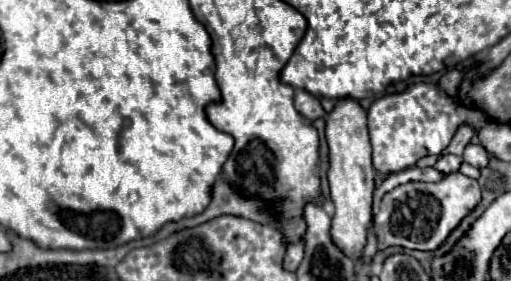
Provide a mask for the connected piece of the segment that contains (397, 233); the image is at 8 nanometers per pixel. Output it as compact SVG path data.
M450 173L438 183L420 183L410 181L398 185L384 195L380 211L374 217L374 233L378 237L378 247L386 249L390 245L400 245L406 249L434 251L444 243L448 233L476 207L480 201L478 181L462 175Z

